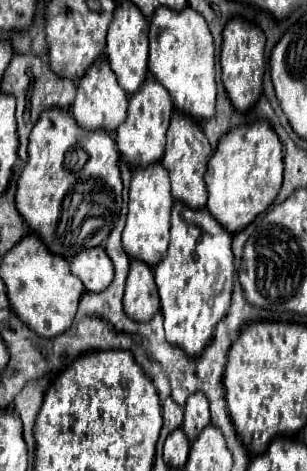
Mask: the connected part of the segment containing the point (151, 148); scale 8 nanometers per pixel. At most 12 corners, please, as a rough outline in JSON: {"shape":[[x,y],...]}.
{"shape":[[148,77],[130,95],[116,129],[126,163],[144,167],[164,155],[174,107]]}

